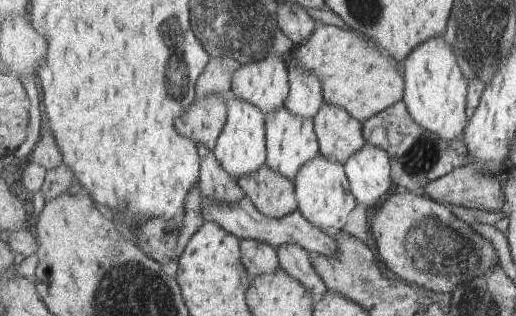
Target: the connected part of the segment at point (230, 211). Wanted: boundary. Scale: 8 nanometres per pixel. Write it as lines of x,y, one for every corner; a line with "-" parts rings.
247,195
234,204
201,196
201,213
204,221
220,223
227,231
235,234
241,240
253,238
269,243
275,249
278,249
280,245
297,244
304,247
312,256
316,254
334,256
338,250
334,234
326,233
313,225
299,208
285,217
274,218
265,215

